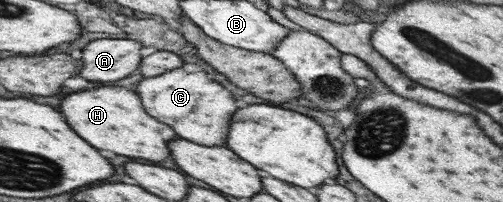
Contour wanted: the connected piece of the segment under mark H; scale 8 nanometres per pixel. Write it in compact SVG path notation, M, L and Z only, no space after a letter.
M100 86L92 90L72 92L64 100L60 100L60 112L70 120L70 126L78 136L84 140L90 140L94 148L98 150L110 150L118 156L130 156L130 158L146 158L146 160L168 160L170 152L166 142L176 140L176 132L148 116L142 108L140 98L120 86Z

